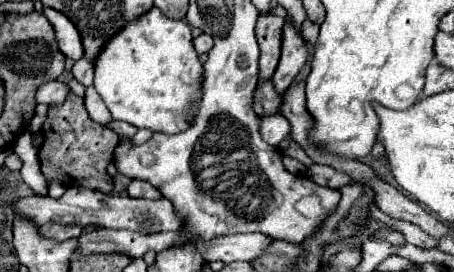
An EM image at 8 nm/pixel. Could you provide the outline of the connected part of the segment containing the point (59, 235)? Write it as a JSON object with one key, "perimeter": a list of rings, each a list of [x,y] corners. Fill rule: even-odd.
{"perimeter":[[[48,223],[44,227],[40,227],[40,233],[44,237],[56,239],[56,241],[66,241],[72,237],[78,237],[82,233],[82,227],[78,225],[58,225],[58,223]]]}

